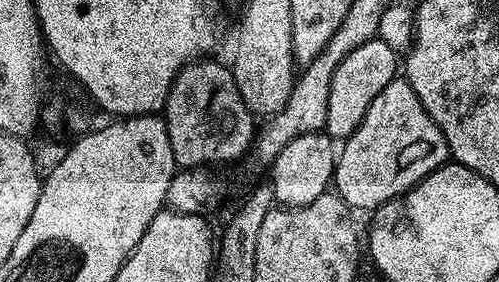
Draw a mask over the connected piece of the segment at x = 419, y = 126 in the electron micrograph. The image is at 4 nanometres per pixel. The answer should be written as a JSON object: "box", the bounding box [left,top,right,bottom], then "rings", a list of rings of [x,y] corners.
{"box":[334,77,448,212],"rings":[[[397,77],[373,97],[373,105],[365,113],[361,125],[342,144],[335,164],[334,190],[342,197],[348,208],[359,211],[374,212],[375,208],[385,205],[391,199],[397,199],[405,192],[416,187],[419,182],[432,175],[439,167],[448,162],[447,142],[441,129],[433,121],[429,113],[425,113],[425,105],[413,93],[413,85],[409,85],[406,77]]]}

